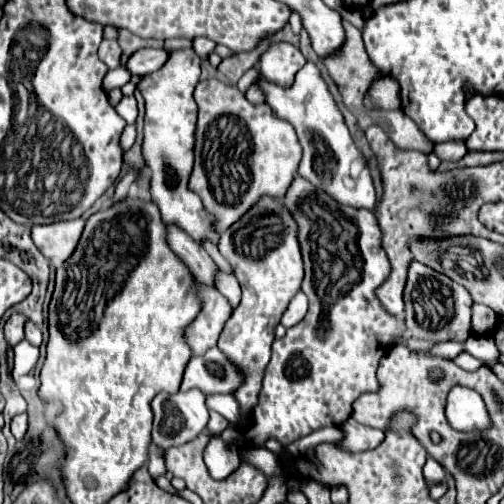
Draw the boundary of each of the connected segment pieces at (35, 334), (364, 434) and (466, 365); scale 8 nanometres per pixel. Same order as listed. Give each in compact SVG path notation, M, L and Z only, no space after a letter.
M27 321L25 323L25 339L31 345L41 345L41 341L43 341L43 335L41 335L41 331L37 329L37 325L33 321Z
M349 417L343 425L341 425L341 431L343 431L343 439L339 443L333 443L335 447L341 447L345 451L367 451L367 449L375 449L385 433L381 429L373 429L373 427L367 427L367 425L361 425L357 423L353 417Z
M459 353L455 359L455 365L459 365L459 367L463 367L463 369L467 369L467 371L475 371L477 367L481 367L483 365L483 361L479 361L479 359L475 359L473 355L469 355L469 353Z

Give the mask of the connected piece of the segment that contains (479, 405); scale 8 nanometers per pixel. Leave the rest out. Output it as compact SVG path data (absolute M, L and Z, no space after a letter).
M461 385L451 389L445 415L449 425L457 431L485 431L493 425L483 397L475 389Z

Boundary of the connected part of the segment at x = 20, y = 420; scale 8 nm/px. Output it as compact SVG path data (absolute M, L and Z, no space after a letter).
M21 413L21 415L13 417L13 421L11 421L11 433L13 433L13 437L17 441L21 441L23 435L25 435L25 431L27 431L27 413Z

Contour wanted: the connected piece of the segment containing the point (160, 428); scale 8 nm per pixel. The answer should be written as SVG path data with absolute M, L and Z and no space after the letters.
M189 389L189 391L179 391L179 393L159 393L155 395L153 403L153 443L169 449L169 447L177 447L181 443L187 443L191 439L195 439L207 425L209 421L209 413L205 407L205 395L201 395L201 391L197 389Z

